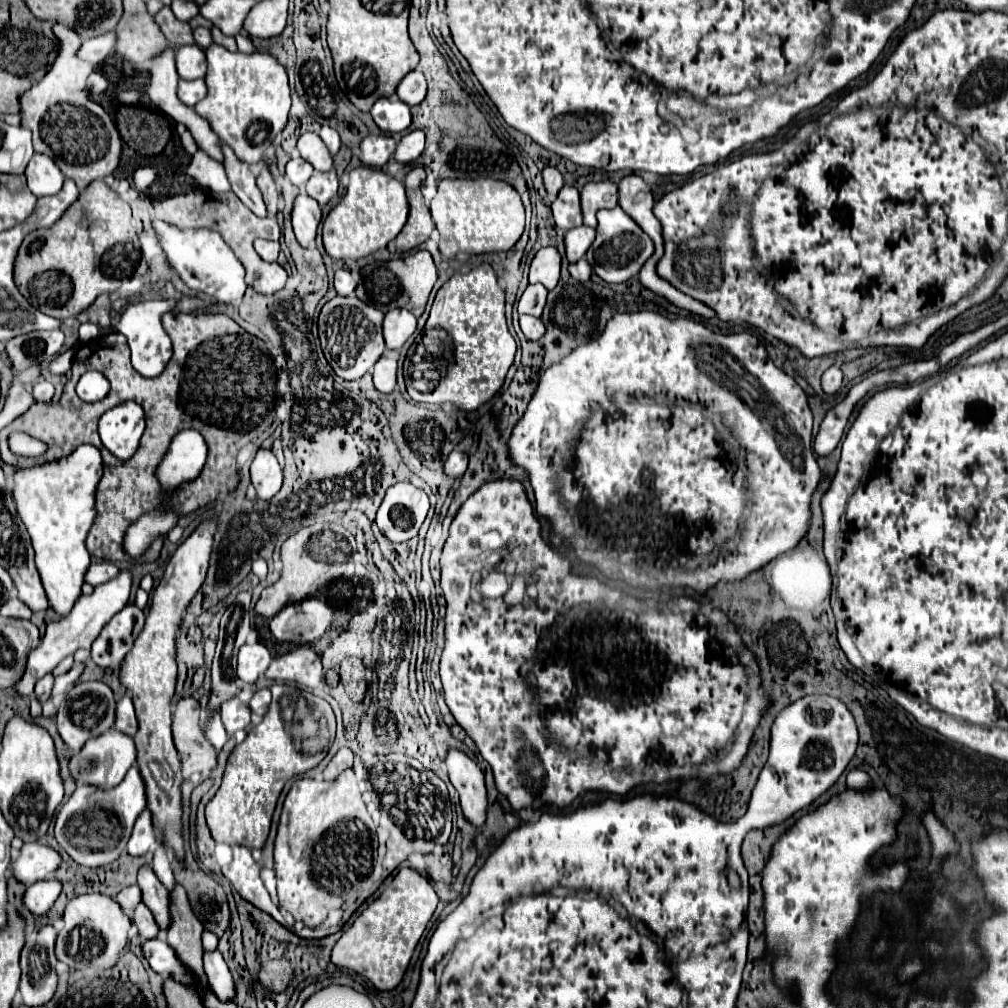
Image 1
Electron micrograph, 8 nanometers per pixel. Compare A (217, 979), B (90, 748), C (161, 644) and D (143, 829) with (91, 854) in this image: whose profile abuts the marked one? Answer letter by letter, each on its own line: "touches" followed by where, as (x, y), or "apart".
A: apart
B: touches (112, 786)
C: touches (144, 781)
D: touches (132, 828)

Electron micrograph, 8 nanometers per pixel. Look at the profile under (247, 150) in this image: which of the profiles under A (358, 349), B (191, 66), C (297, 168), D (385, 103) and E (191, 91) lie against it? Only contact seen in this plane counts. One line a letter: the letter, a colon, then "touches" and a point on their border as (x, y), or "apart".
A: apart
B: touches (206, 63)
C: apart
D: apart
E: touches (205, 95)

